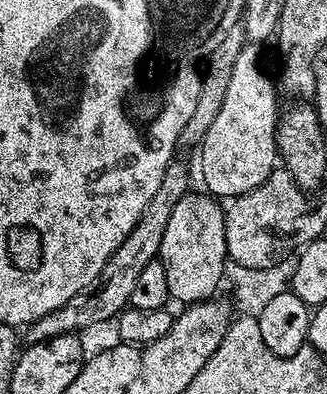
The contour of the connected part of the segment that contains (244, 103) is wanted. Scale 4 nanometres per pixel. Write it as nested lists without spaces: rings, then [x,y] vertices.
[[[247,43],[241,54],[237,54],[233,78],[229,78],[229,90],[225,90],[225,102],[221,102],[221,111],[197,148],[202,187],[216,198],[234,198],[261,186],[277,166],[275,125],[281,108],[275,105],[276,81],[274,84],[267,77],[259,61],[259,51],[256,45]]]

